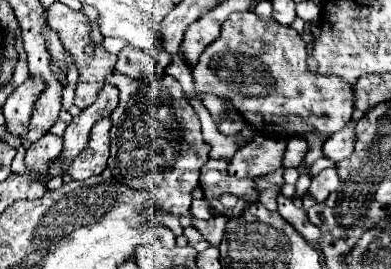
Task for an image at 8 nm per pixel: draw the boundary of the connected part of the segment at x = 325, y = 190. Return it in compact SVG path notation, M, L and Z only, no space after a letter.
M327 168L323 172L319 172L309 186L309 194L317 200L317 202L325 202L329 198L331 192L335 192L339 188L339 176L335 168Z

